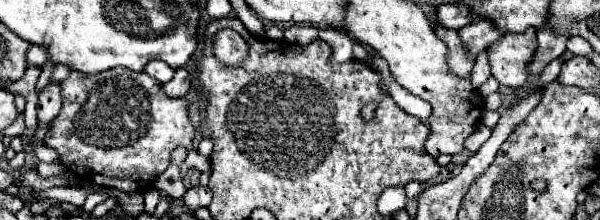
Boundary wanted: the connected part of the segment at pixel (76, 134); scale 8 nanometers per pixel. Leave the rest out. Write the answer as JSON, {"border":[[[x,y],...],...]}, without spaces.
{"border":[[[113,68],[95,76],[71,72],[69,78],[63,80],[63,108],[61,114],[51,122],[51,128],[47,128],[43,140],[59,154],[59,162],[77,178],[101,184],[101,176],[105,176],[105,186],[113,186],[123,192],[143,192],[141,188],[151,186],[153,180],[167,170],[171,164],[171,154],[177,146],[185,146],[189,156],[195,156],[191,142],[193,136],[195,128],[187,118],[185,98],[165,96],[161,84],[145,72]]]}

